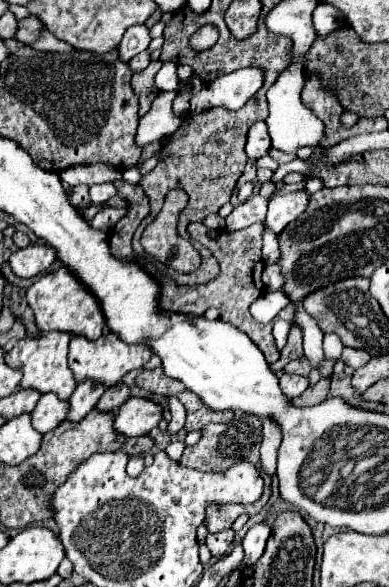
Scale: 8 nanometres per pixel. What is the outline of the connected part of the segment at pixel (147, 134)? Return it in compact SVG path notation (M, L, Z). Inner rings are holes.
M161 92L153 100L151 110L141 118L137 134L135 134L135 144L139 148L145 148L161 140L161 136L175 132L184 123L185 118L177 117L171 112L171 104L175 96L177 92Z

